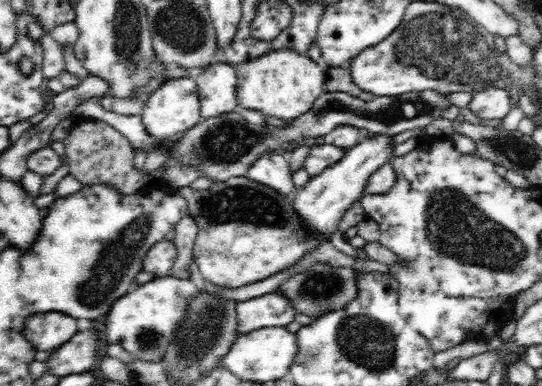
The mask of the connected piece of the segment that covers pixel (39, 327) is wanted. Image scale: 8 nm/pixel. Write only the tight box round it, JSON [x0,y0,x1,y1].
[24,311,80,352]

